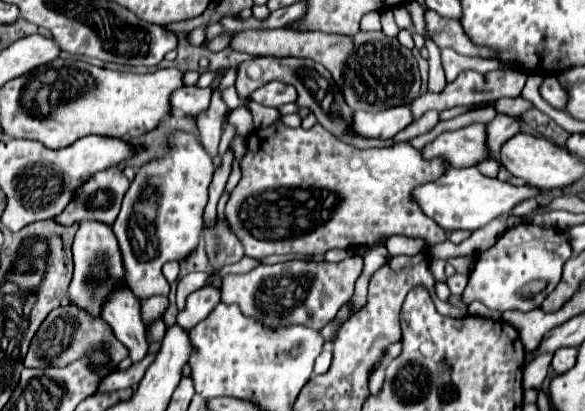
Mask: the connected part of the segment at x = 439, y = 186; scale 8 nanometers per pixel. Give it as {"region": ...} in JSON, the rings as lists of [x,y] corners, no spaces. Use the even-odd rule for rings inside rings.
{"region":[[[470,166],[470,168],[448,168],[438,180],[414,188],[412,200],[440,228],[444,228],[446,232],[454,232],[454,230],[482,228],[488,222],[492,222],[498,214],[510,212],[518,202],[534,198],[536,194],[538,194],[536,188],[512,186],[508,182],[500,182],[498,178],[486,178],[478,172],[476,166]]]}

